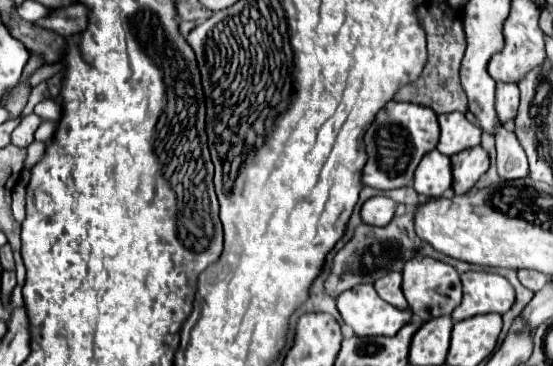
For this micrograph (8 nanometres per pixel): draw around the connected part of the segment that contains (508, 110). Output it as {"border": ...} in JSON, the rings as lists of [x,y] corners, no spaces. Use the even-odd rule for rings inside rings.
{"border":[[[496,85],[496,113],[502,123],[514,121],[520,93],[516,85]]]}

